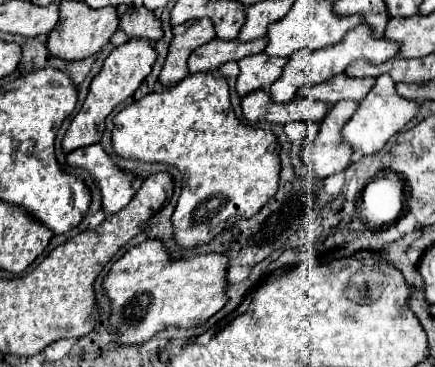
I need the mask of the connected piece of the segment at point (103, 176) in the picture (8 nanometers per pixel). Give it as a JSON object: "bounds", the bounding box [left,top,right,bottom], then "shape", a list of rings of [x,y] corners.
{"bounds":[67,143,135,215],"shape":[[[95,143],[67,153],[67,163],[75,169],[87,169],[95,177],[107,215],[121,211],[133,199],[135,175],[117,167],[101,145]]]}

